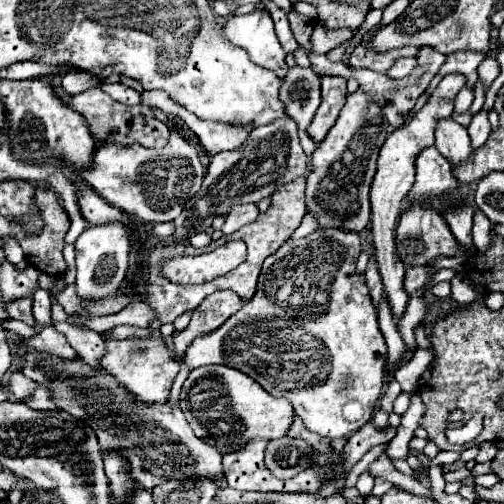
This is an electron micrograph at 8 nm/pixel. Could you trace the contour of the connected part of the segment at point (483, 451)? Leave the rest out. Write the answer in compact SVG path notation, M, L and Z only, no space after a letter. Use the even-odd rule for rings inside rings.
M484 441L480 444L478 455L476 455L476 463L486 463L486 461L492 461L494 459L498 449L496 442Z

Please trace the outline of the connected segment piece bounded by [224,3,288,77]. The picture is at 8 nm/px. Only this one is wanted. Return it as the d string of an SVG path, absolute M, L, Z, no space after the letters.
M262 3L254 5L252 13L234 15L224 23L224 35L246 49L254 63L274 71L278 77L284 77L288 67L284 63L284 49L274 31L270 13Z

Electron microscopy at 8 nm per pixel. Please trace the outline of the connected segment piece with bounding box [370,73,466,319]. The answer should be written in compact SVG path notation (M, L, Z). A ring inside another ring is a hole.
M450 73L446 75L438 87L434 89L434 93L430 95L428 103L400 129L392 131L386 139L386 143L380 149L380 157L378 157L378 171L374 175L372 187L370 187L370 205L372 205L372 235L374 235L374 247L376 247L376 259L378 259L378 269L384 281L384 291L388 293L390 299L390 307L394 313L394 319L400 319L402 313L406 311L406 303L408 303L408 293L402 287L404 281L404 265L396 253L396 245L394 245L394 229L396 229L396 221L400 217L402 211L402 199L408 195L412 183L414 183L414 159L416 155L434 145L434 127L436 121L442 117L450 117L452 109L454 109L454 97L456 93L466 85L466 77L462 73Z

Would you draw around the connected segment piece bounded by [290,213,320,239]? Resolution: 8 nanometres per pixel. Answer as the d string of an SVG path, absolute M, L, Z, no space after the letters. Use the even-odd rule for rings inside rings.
M306 215L306 219L302 221L302 225L294 231L294 235L290 237L290 239L298 239L298 237L306 237L308 233L312 233L312 231L316 231L320 225L318 225L318 219L314 217L314 215Z

